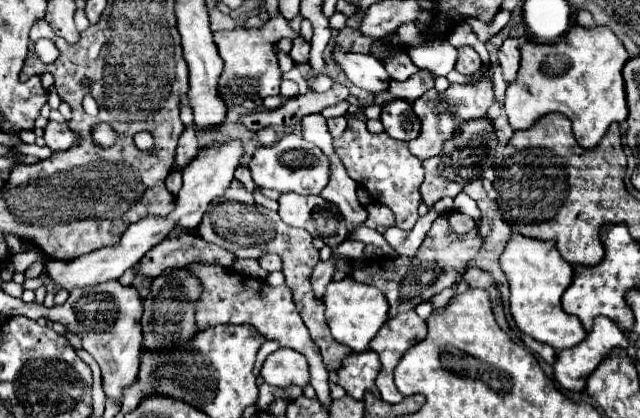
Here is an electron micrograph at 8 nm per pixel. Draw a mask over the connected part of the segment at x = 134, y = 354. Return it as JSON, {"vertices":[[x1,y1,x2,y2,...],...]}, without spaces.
{"vertices":[[118,281,76,289,64,305,46,309,44,317,62,323,82,339,82,347,92,353,102,369,102,387,106,397,112,401,122,401,122,389,134,385,140,367,142,301,138,291,132,287,122,287]]}

